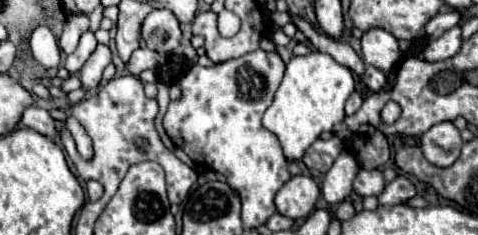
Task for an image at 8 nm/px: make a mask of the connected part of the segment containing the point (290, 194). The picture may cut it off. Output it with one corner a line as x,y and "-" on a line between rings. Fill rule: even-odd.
296,175
282,185
282,189
276,193
274,203
278,207
278,213
290,219
300,219
300,217
308,217
314,211
318,197
320,197
320,189
314,183
314,179

